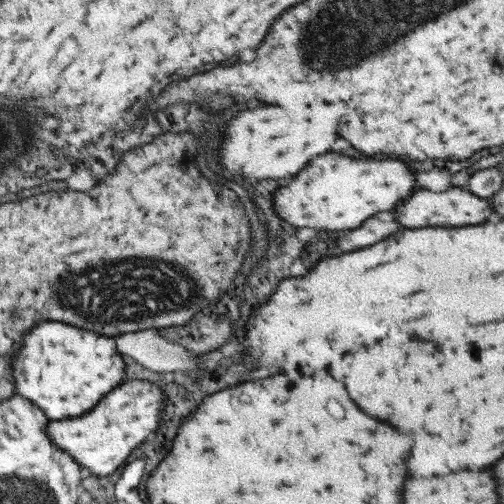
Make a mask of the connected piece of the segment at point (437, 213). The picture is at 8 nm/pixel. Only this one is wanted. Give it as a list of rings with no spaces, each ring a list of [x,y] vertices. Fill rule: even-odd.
[[[452,188],[448,192],[430,192],[430,190],[418,190],[414,192],[404,204],[396,208],[396,220],[404,224],[406,228],[424,228],[424,226],[468,226],[468,224],[480,224],[484,220],[495,219],[494,207],[489,198],[478,198],[468,190]]]

